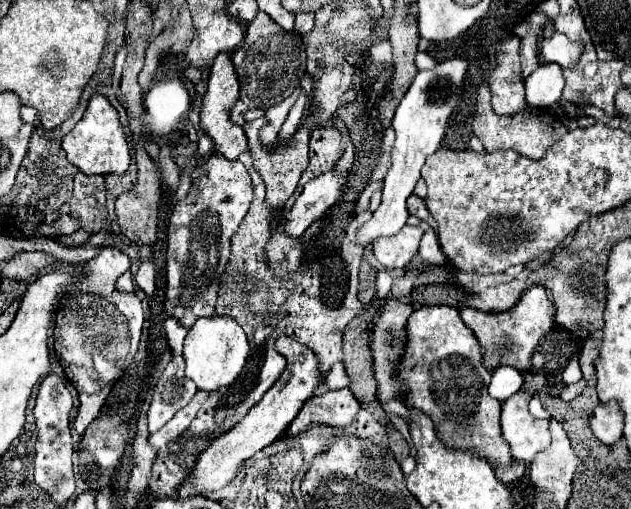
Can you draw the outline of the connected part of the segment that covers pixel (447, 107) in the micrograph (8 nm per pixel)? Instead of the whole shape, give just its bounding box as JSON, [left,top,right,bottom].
[357,59,467,245]

